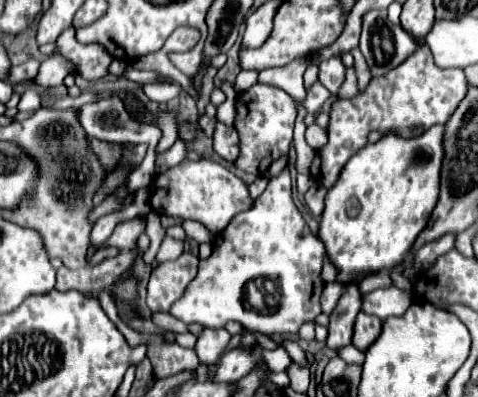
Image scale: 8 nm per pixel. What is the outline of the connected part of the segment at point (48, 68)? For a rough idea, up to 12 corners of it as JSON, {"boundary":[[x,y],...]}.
{"boundary":[[55,49],[39,67],[35,81],[63,84],[75,66]]}

